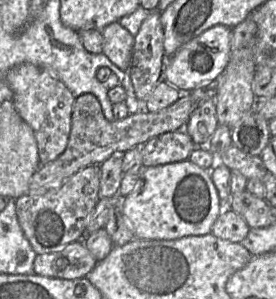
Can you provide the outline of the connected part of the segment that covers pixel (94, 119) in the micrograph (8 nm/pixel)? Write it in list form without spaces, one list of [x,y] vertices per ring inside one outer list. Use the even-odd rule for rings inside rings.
[[[86,93],[78,96],[73,104],[71,131],[66,149],[54,161],[40,165],[30,179],[28,194],[39,196],[51,189],[58,189],[78,171],[90,165],[101,165],[114,152],[125,153],[134,147],[142,147],[153,137],[185,129],[196,107],[197,103],[191,95],[182,93],[175,103],[160,111],[142,110],[129,114],[121,120],[108,121],[98,99],[93,94]]]

